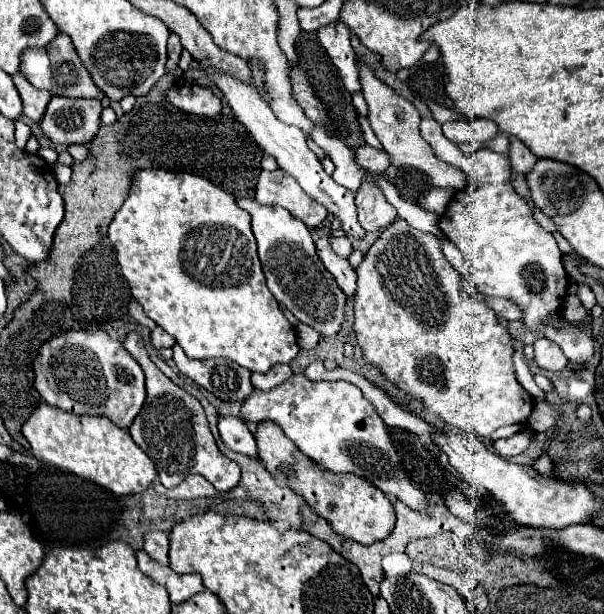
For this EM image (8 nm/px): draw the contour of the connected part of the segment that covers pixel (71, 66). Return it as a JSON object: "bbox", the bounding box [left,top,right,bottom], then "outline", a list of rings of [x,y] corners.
{"bbox":[20,34,106,100],"outline":[[[58,34],[48,46],[44,48],[28,48],[20,56],[20,72],[26,76],[26,80],[34,88],[50,90],[54,96],[66,96],[66,98],[96,98],[104,100],[106,94],[100,94],[100,88],[92,82],[92,76],[80,62],[80,56],[76,54],[76,48],[72,46],[72,40],[66,34]]]}

